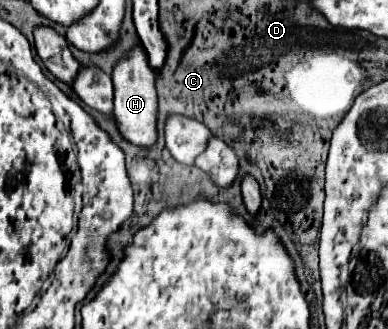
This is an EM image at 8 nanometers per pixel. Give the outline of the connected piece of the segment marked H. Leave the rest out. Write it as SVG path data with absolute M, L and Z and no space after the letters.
M135 46L133 52L121 60L113 70L115 86L115 110L113 118L119 134L141 148L149 148L157 142L157 92L155 92L155 72L147 64L147 54L143 46Z

